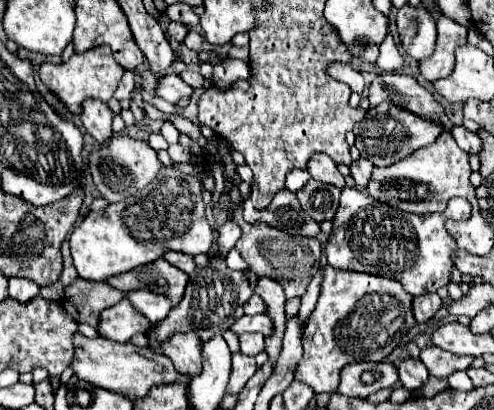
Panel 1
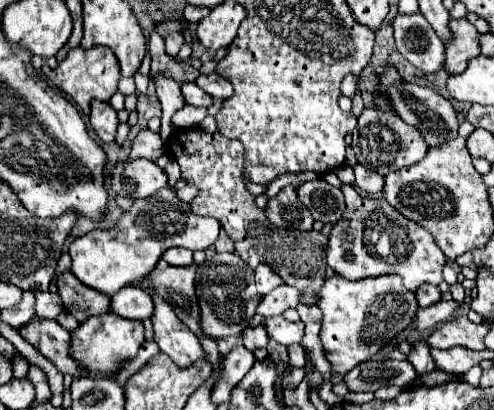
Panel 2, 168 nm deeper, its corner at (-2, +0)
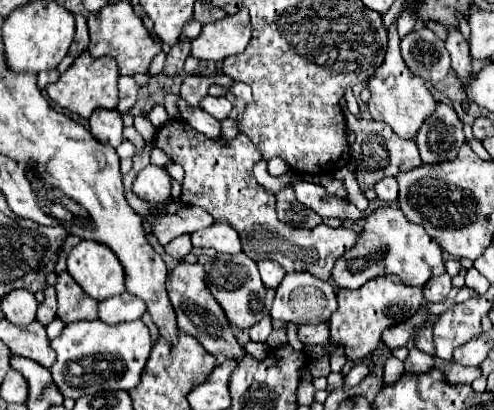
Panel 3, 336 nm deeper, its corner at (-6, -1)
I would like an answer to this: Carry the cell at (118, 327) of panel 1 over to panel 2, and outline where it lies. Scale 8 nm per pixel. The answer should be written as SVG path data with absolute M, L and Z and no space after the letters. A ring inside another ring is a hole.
M113 312L91 316L77 330L71 332L73 336L73 354L91 370L91 376L107 376L123 358L133 358L143 344L143 322L141 320L127 320L119 318Z

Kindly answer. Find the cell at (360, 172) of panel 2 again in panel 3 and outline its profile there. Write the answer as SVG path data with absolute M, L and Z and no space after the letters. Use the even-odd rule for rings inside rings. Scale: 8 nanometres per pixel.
M393 177L381 179L381 181L375 185L375 193L377 193L377 197L379 197L381 201L387 201L387 203L395 201L397 195L399 195L399 191L397 191L397 181L395 181Z

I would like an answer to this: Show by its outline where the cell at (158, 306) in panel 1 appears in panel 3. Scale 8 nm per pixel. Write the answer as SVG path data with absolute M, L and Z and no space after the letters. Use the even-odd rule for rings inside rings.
M123 293L123 295L115 295L111 299L105 299L97 305L99 311L99 319L103 323L115 325L115 323L123 323L123 321L135 321L141 319L141 315L145 313L145 303L131 295L131 293Z

